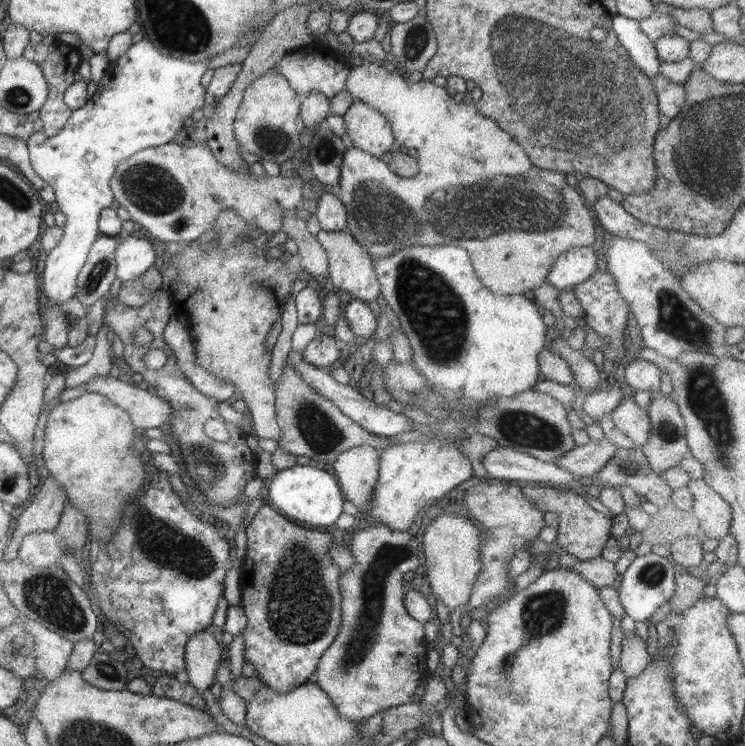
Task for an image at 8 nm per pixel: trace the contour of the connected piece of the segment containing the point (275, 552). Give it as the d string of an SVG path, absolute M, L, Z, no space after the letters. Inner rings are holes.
M264 504L251 518L245 534L246 553L242 558L239 581L241 607L246 616L246 626L241 633L243 660L253 666L256 676L259 676L263 684L279 694L291 692L293 688L312 679L321 652L325 652L325 648L333 642L341 624L341 595L338 586L341 573L327 554L327 548L333 540L329 534L299 528L296 522L276 514Z

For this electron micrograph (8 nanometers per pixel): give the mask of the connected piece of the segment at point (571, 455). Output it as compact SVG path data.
M603 437L598 442L590 441L584 446L574 447L568 454L556 459L555 464L572 476L592 477L614 456L616 450L616 447Z

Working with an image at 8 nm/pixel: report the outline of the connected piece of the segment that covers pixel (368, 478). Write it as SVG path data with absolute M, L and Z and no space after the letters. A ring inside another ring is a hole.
M355 446L341 452L332 463L342 495L357 507L358 515L370 510L378 478L379 452L371 446Z

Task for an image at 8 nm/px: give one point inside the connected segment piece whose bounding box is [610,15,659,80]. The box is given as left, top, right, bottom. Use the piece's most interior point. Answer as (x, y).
(627, 31)

